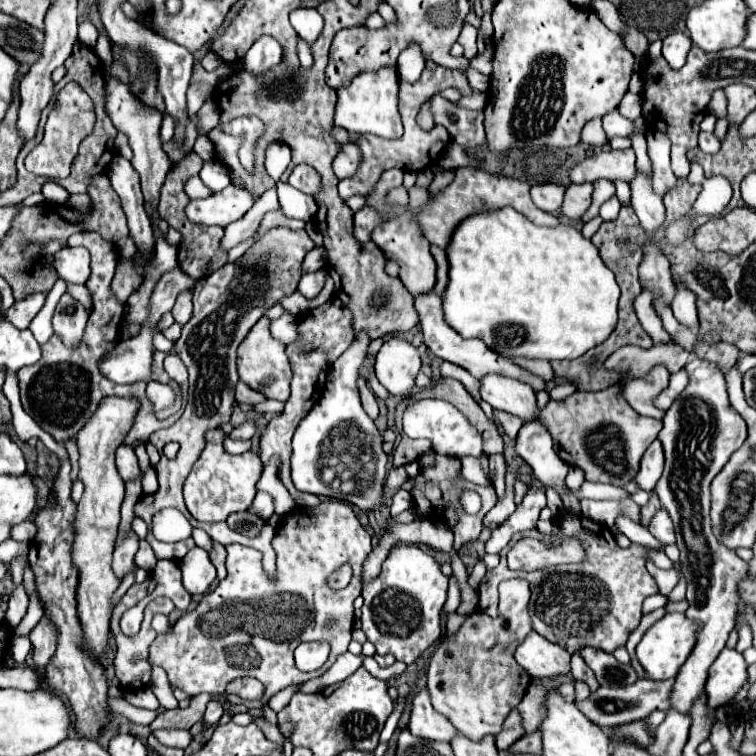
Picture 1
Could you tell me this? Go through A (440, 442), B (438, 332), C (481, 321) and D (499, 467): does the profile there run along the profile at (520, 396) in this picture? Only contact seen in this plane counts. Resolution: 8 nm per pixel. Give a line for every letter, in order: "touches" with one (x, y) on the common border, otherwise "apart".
A: apart
B: touches (510, 377)
C: apart
D: apart

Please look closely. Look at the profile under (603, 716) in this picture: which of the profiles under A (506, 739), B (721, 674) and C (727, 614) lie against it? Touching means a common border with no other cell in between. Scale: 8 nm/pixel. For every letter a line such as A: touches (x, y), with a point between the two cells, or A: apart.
A: apart
B: apart
C: touches (670, 693)

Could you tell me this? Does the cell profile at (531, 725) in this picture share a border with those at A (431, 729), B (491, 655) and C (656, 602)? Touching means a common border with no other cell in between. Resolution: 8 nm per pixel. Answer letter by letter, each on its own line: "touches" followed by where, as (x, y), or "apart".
A: apart
B: touches (523, 694)
C: apart

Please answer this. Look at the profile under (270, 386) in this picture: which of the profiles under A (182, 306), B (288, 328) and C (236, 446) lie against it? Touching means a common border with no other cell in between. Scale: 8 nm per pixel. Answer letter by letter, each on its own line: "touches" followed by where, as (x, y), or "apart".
A: apart
B: touches (274, 337)
C: apart

